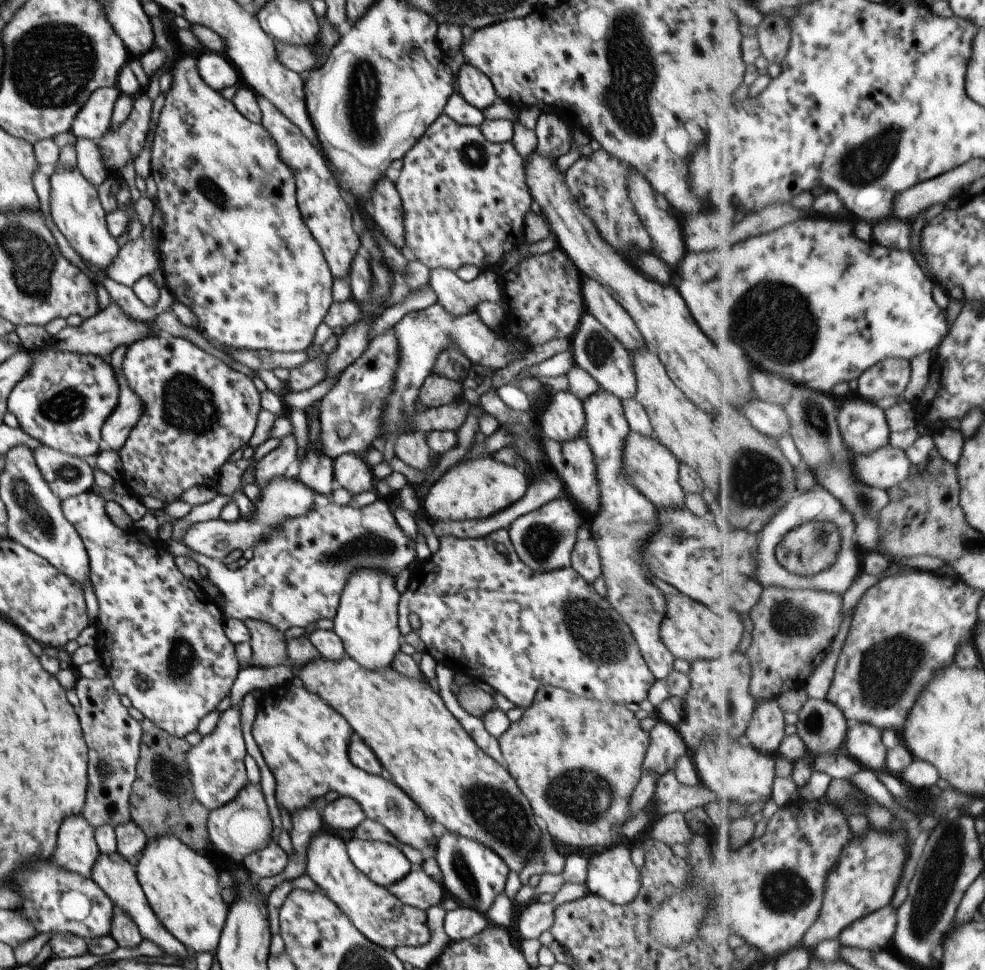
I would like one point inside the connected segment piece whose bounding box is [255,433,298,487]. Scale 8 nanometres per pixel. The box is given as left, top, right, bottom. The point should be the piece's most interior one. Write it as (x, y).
(274, 464)

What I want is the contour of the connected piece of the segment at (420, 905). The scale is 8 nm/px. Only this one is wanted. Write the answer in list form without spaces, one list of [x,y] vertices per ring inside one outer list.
[[[413,868],[402,880],[389,884],[386,889],[405,905],[425,912],[436,903],[442,903],[447,896],[443,884],[426,875],[422,868]]]

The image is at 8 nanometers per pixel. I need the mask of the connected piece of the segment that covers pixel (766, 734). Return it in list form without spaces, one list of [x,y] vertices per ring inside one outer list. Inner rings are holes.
[[[778,699],[758,705],[755,719],[747,732],[746,741],[760,752],[779,756],[786,736],[786,714]]]

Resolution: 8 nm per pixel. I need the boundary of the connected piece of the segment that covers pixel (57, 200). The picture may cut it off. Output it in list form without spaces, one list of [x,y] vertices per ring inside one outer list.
[[[58,161],[54,171],[49,176],[50,181],[50,214],[58,230],[68,240],[70,246],[79,256],[105,270],[121,249],[118,247],[116,238],[107,229],[102,202],[98,199],[97,188],[89,183],[80,169],[76,167],[63,167]]]

